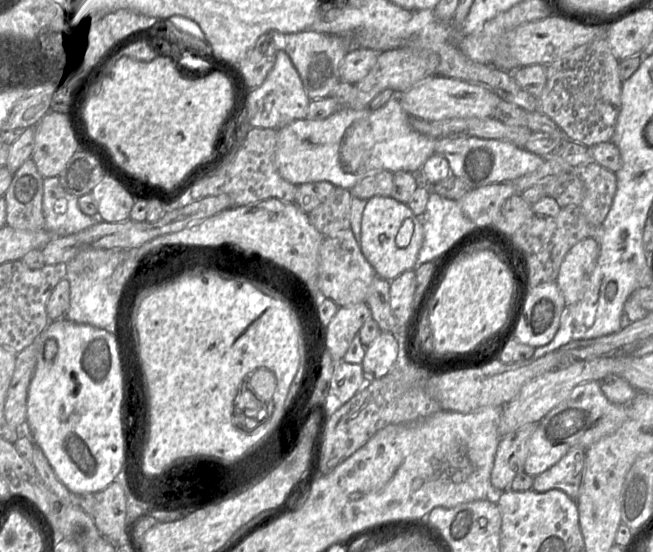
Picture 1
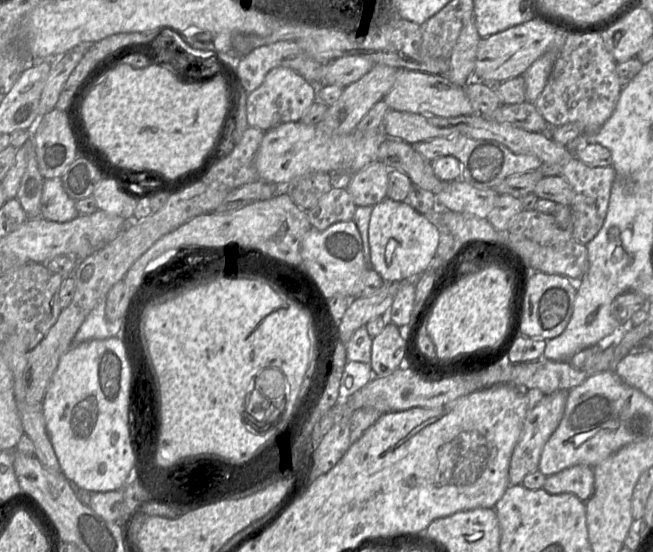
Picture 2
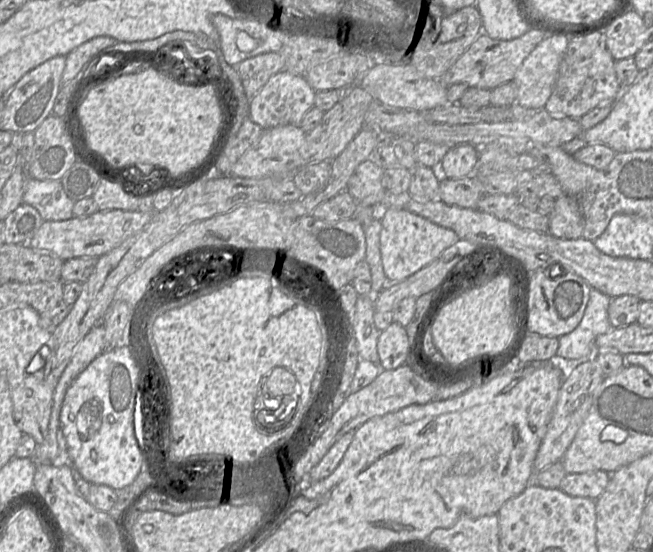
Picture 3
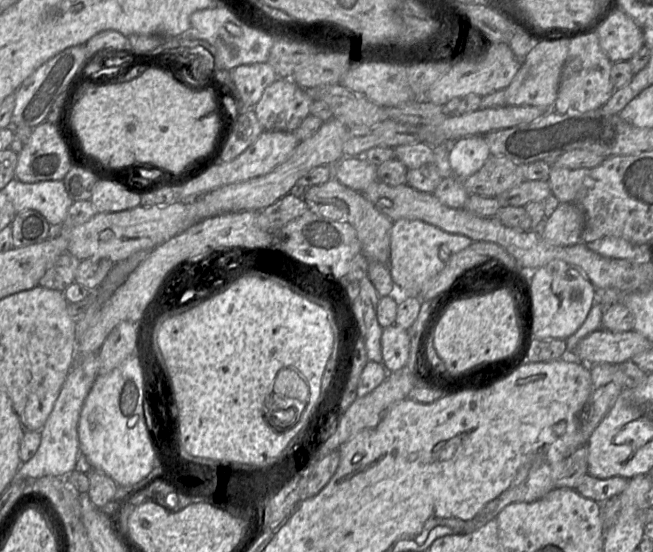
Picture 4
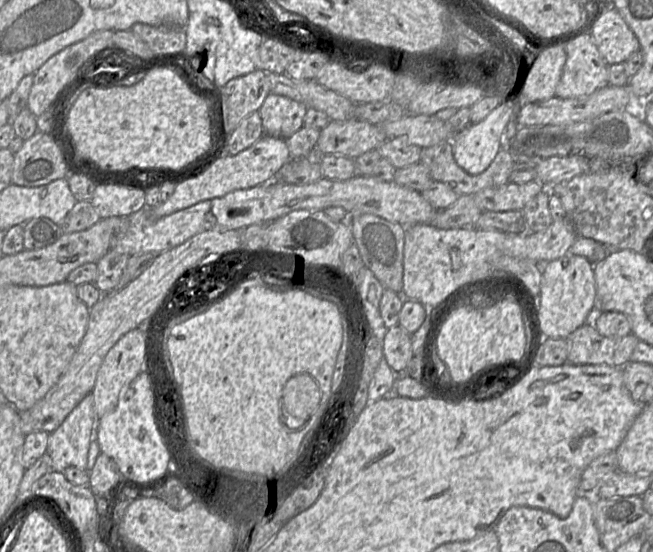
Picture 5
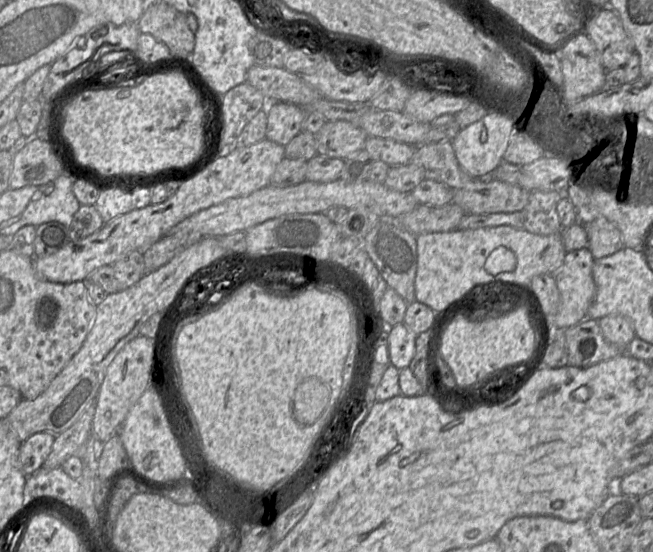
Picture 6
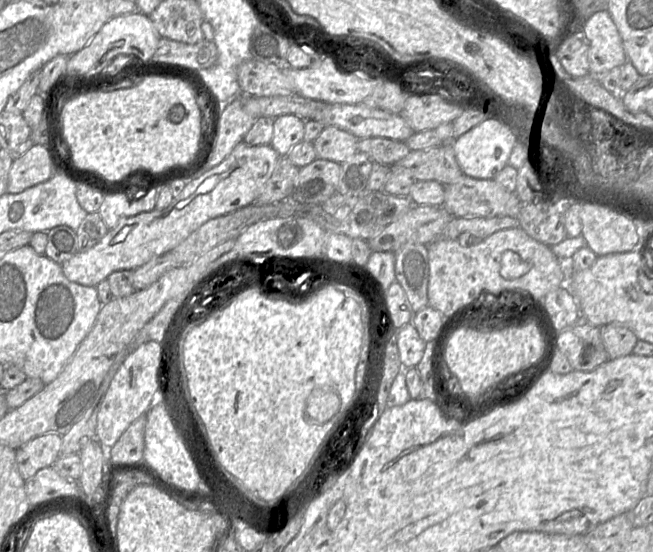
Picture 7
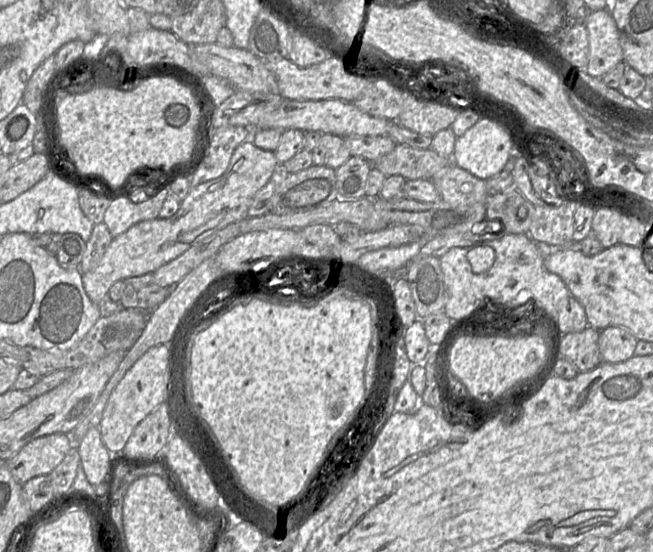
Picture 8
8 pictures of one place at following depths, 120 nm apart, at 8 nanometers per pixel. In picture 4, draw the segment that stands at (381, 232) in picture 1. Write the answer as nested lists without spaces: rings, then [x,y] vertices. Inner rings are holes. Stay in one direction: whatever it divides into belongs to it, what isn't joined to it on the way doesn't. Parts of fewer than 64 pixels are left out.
[[[399,219],[393,222],[390,236],[389,269],[400,296],[418,296],[422,287],[438,275],[450,258],[473,243],[459,234],[445,232],[421,220]]]

